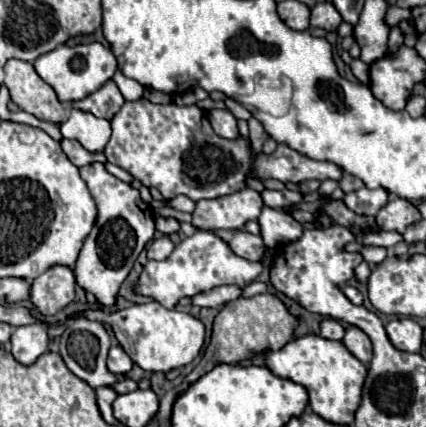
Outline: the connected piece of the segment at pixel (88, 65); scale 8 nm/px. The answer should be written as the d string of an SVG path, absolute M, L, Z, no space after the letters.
M100 43L78 45L72 49L56 47L54 51L40 55L34 67L36 67L36 73L56 91L62 103L72 103L98 91L106 81L112 79L112 75L116 73L116 57L112 57L112 51Z

